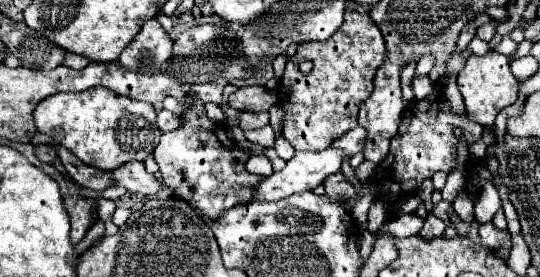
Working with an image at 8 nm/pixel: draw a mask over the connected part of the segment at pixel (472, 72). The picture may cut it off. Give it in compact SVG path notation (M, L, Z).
M496 50L488 52L486 56L470 56L466 60L466 66L458 74L458 88L466 104L466 116L472 122L482 124L484 128L494 128L496 114L514 104L518 98L518 80L510 72L510 60L504 54L498 54Z

